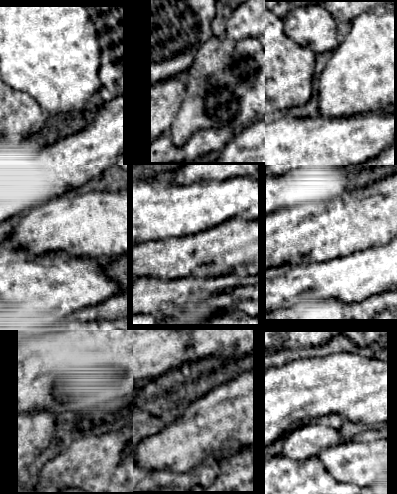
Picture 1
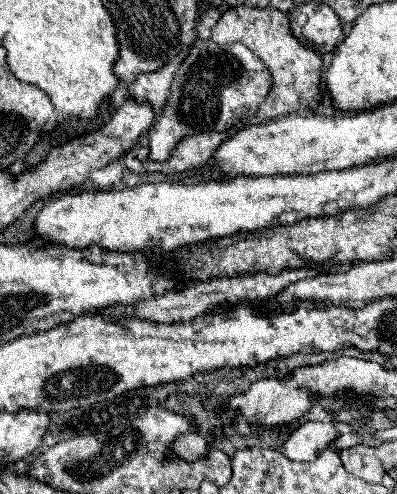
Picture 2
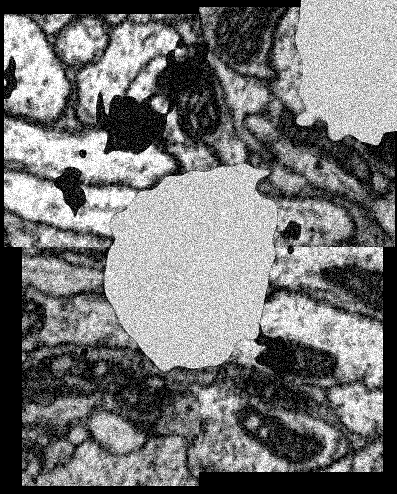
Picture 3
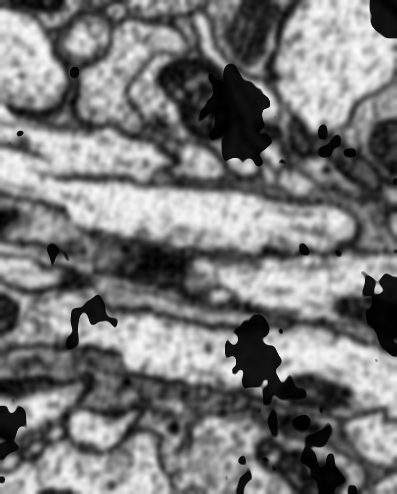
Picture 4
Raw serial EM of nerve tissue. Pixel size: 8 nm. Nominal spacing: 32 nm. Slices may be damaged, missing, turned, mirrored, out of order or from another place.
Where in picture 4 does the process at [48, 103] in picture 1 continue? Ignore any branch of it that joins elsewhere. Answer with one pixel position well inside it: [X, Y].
[341, 44]

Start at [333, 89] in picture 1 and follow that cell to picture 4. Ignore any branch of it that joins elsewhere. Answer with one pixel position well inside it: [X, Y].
[7, 55]

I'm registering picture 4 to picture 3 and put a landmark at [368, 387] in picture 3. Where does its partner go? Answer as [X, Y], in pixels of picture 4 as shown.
[388, 420]

